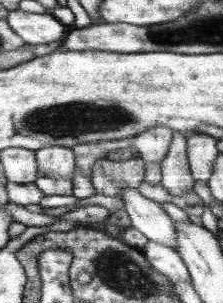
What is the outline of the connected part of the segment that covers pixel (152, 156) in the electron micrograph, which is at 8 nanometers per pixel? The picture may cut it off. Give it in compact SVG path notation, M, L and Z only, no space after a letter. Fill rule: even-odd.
M154 126L134 137L133 147L145 164L152 162L160 164L167 157L173 137L174 131L170 127Z

